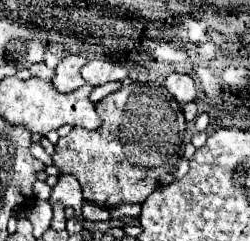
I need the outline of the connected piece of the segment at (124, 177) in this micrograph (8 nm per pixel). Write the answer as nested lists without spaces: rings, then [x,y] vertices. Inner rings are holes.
[[[132,83],[104,97],[112,101],[112,109],[96,109],[102,125],[94,131],[74,127],[70,135],[60,137],[52,155],[52,161],[60,169],[60,175],[74,175],[82,185],[84,199],[104,209],[144,203],[144,199],[158,187],[160,177],[172,173],[178,167],[180,145],[186,129],[184,111],[176,99],[136,101],[136,97],[140,97],[138,93],[146,91],[146,87],[142,85],[146,83]],[[114,103],[128,109],[118,109]]]

